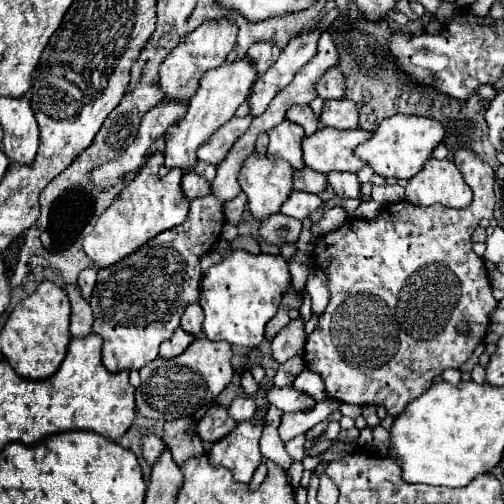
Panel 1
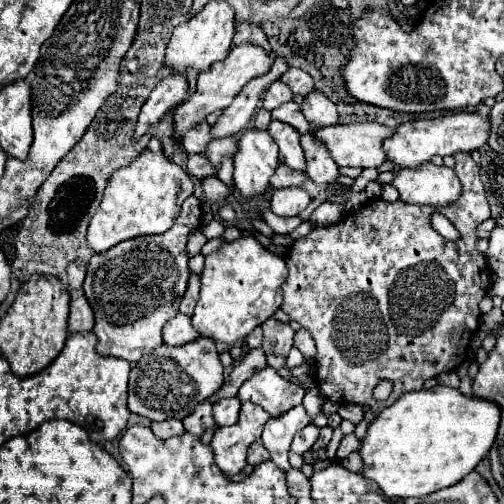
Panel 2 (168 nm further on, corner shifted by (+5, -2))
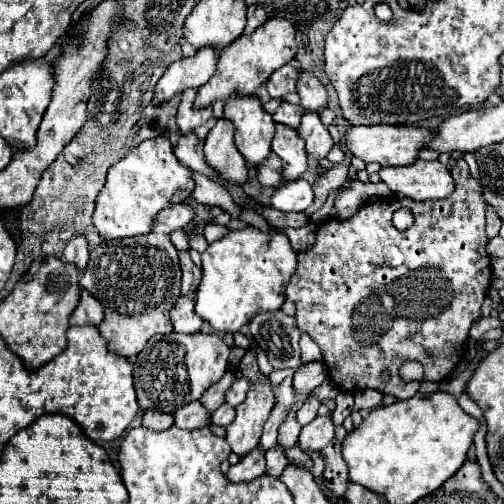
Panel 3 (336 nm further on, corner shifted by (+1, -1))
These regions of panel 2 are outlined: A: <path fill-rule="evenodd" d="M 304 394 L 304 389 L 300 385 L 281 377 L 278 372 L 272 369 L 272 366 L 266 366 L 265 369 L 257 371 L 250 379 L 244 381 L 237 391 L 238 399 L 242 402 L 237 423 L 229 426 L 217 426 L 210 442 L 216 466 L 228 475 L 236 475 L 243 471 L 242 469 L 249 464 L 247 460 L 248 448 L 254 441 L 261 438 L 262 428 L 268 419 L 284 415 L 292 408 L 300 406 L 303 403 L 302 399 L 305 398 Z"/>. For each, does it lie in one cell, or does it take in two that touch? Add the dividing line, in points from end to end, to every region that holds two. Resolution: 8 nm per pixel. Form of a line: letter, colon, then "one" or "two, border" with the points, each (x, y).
A: two, border (242, 402), (248, 401), (258, 404), (271, 417)

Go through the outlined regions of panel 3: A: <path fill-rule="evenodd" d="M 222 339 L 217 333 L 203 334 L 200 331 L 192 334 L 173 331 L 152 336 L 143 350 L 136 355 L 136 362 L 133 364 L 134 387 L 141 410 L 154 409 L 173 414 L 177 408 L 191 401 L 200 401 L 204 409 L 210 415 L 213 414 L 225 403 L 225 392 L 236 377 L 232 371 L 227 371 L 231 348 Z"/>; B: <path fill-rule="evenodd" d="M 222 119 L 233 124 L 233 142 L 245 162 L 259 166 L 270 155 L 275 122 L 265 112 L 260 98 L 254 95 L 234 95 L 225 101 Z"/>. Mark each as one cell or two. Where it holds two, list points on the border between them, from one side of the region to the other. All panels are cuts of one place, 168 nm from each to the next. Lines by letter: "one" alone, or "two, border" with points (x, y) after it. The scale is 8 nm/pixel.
A: two, border (227, 371), (199, 397), (199, 400)
B: one

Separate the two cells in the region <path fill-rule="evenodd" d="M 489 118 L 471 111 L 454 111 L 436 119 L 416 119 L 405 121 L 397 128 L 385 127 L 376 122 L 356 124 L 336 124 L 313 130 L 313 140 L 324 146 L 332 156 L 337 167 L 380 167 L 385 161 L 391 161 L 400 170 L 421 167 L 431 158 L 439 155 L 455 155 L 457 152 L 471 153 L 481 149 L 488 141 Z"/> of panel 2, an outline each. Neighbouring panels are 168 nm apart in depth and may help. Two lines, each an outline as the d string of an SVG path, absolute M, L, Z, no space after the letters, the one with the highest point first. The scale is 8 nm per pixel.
M454 111L436 119L416 119L405 121L393 130L393 135L382 141L385 159L391 161L400 170L421 167L431 158L439 155L455 155L457 152L471 153L481 149L488 141L489 118L484 118L471 111Z
M376 122L356 123L356 124L336 124L313 130L313 140L318 145L324 146L332 156L333 162L337 167L359 167L366 169L367 167L380 167L382 163L387 161L382 141L393 135L393 128L385 127Z

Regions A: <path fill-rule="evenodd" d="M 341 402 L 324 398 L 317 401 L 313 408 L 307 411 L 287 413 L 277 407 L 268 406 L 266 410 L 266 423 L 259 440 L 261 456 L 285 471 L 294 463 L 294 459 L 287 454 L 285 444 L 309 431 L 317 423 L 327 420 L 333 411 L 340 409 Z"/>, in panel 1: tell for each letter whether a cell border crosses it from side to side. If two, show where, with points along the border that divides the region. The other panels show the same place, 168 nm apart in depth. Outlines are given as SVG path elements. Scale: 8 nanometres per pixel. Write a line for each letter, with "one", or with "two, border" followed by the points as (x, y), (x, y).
A: two, border (283, 412), (277, 426), (277, 431), (285, 443)

